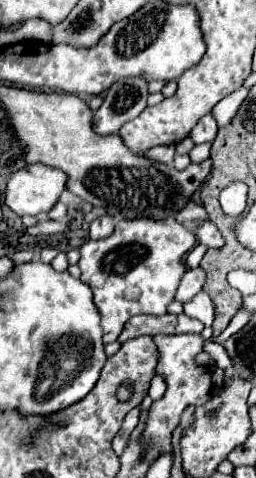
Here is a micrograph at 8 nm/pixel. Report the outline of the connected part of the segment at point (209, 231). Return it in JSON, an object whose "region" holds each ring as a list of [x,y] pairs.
{"region":[[[203,222],[203,224],[195,230],[195,234],[197,234],[197,240],[199,240],[201,244],[205,244],[207,248],[221,248],[221,246],[223,246],[223,236],[221,236],[221,232],[215,228],[213,222]]]}

